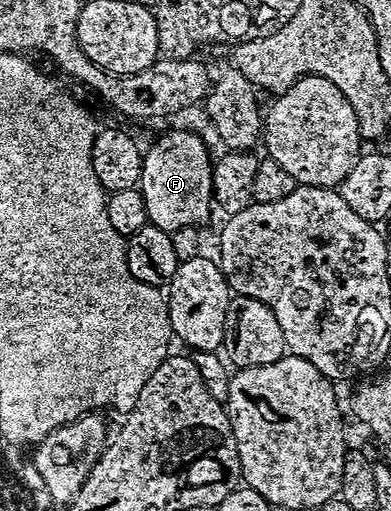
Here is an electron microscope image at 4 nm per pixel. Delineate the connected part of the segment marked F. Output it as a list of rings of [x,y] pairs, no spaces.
[[[169,131],[143,151],[139,190],[145,202],[145,218],[159,229],[172,233],[175,229],[197,227],[211,210],[213,163],[205,143],[193,131]]]

